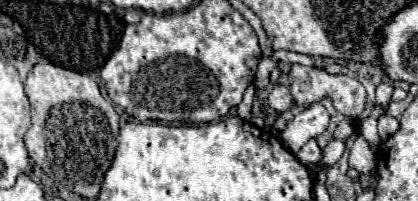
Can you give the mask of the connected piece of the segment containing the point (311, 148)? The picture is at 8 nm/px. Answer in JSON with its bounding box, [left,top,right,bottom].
[297,139,321,165]

